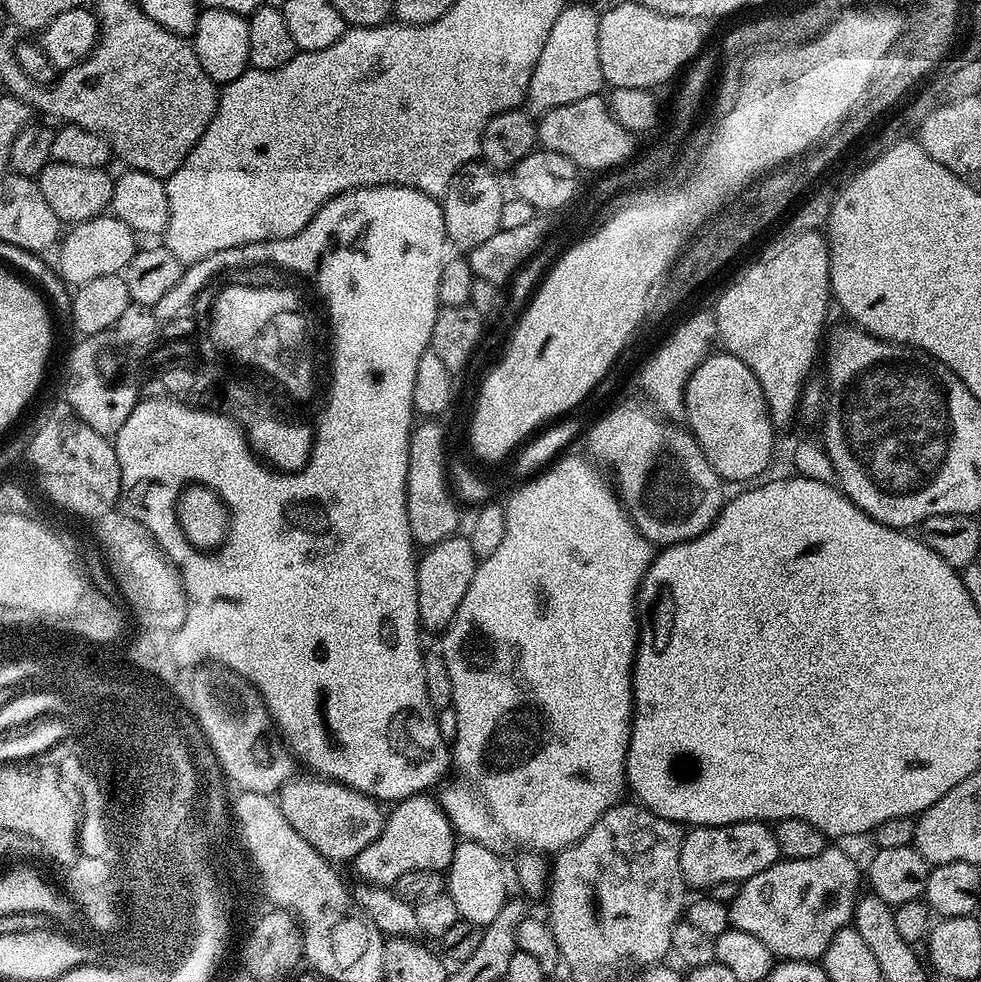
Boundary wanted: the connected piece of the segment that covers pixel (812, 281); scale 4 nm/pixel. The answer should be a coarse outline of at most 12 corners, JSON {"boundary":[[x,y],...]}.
{"boundary":[[798,234],[716,300],[777,429],[822,348],[832,258]]}

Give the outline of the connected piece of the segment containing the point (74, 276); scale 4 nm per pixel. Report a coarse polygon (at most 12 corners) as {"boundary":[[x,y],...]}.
{"boundary":[[111,214],[71,225],[55,264],[69,286],[119,276],[137,233]]}

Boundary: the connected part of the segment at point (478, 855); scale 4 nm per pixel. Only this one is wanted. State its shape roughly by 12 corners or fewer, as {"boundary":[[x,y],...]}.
{"boundary":[[461,839],[446,894],[487,926],[510,899],[501,853]]}

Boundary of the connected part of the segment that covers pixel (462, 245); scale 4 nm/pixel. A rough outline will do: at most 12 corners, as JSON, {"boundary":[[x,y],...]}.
{"boundary":[[483,162],[442,197],[444,235],[469,254],[501,230],[506,193]]}

